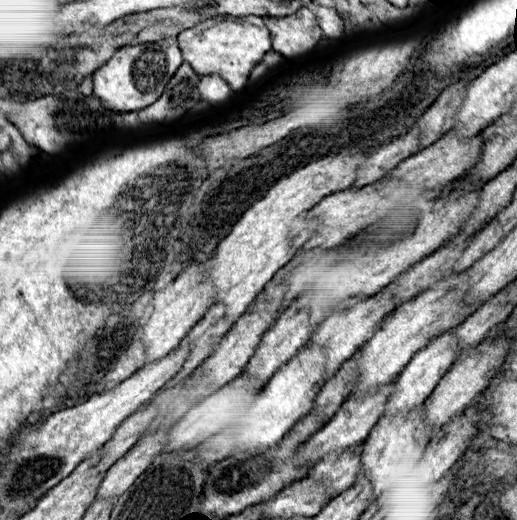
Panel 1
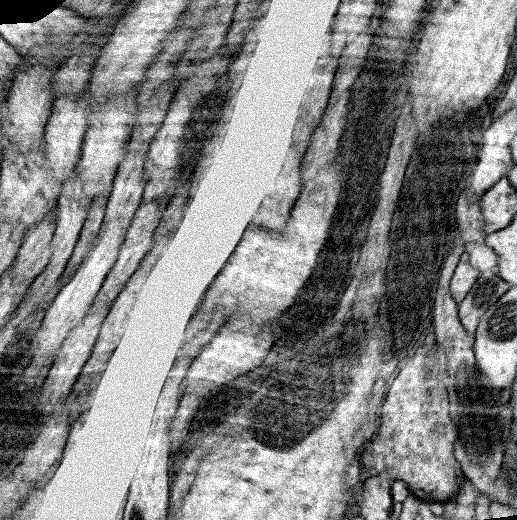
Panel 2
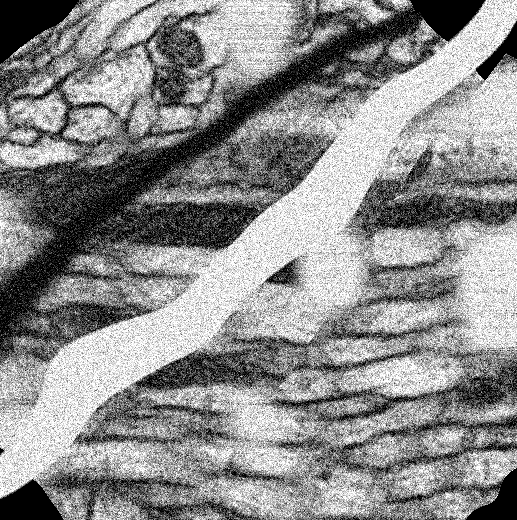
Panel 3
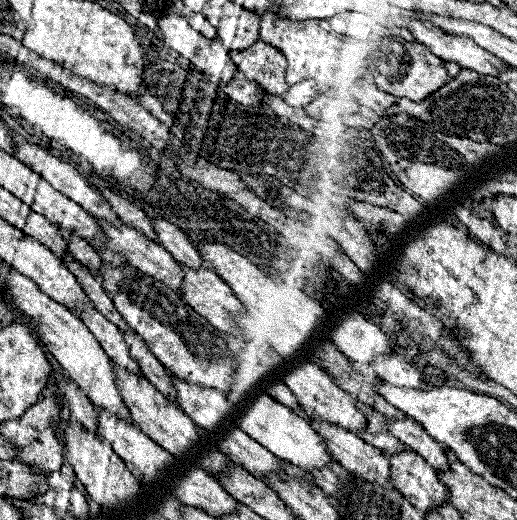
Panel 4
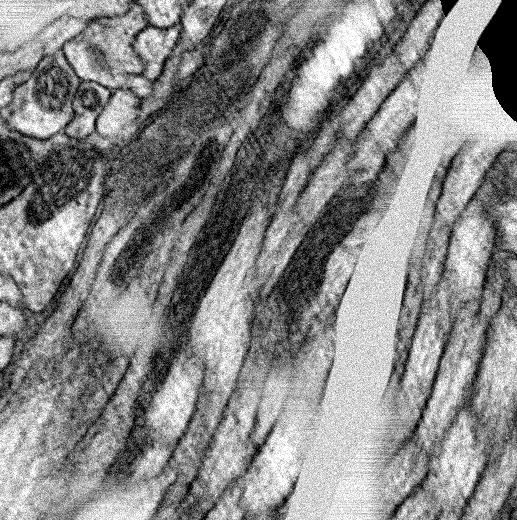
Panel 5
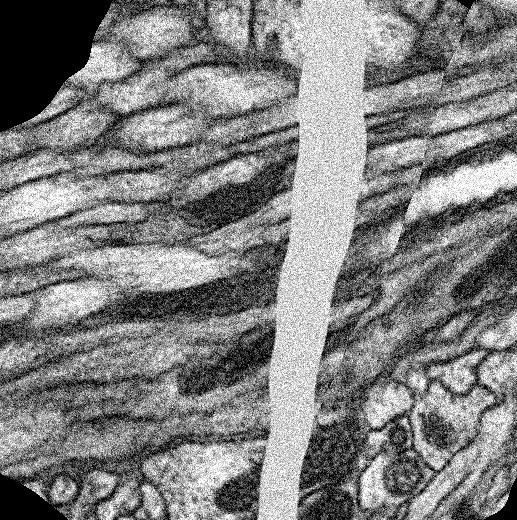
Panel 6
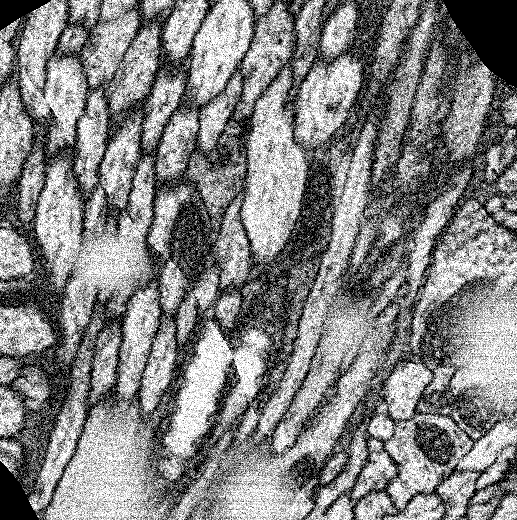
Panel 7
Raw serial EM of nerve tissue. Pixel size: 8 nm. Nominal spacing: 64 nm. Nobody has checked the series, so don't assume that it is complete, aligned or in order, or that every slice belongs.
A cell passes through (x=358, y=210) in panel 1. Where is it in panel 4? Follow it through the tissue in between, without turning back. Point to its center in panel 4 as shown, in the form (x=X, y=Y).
(x=205, y=291)

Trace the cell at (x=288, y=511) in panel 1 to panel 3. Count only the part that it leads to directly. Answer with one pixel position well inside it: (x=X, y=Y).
(x=438, y=441)

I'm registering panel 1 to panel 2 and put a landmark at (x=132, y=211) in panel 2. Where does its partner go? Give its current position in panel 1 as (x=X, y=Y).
(x=310, y=344)

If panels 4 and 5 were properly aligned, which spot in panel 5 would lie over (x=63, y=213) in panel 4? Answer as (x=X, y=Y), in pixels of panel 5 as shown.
(x=400, y=113)

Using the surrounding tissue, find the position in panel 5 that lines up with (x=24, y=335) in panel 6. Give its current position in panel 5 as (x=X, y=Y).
(x=121, y=447)

